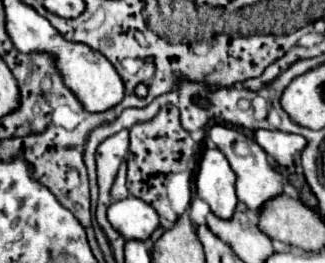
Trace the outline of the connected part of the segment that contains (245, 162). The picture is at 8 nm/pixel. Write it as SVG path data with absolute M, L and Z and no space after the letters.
M213 125L209 131L209 141L223 151L223 155L227 157L227 161L231 163L231 169L237 175L237 197L241 203L245 203L249 211L253 211L255 215L259 215L261 207L271 201L273 197L283 193L283 177L281 173L271 165L267 153L253 141L247 139L241 131L227 127L227 125Z

